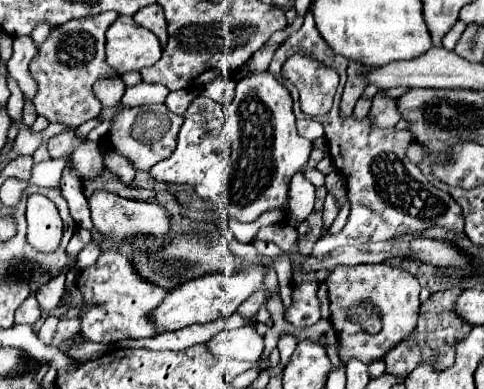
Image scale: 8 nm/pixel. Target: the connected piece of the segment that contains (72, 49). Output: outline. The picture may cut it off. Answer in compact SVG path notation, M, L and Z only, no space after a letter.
M106 11L80 19L72 19L48 35L48 39L38 49L36 57L30 61L30 73L38 83L38 95L34 97L34 107L38 115L44 115L52 123L82 125L88 119L94 119L102 111L102 103L92 91L92 83L98 77L112 75L114 71L104 63L104 33L116 21L115 11Z

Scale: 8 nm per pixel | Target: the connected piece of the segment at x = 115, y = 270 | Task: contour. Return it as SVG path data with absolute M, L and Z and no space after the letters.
M116 249L104 251L102 257L88 269L78 271L74 285L66 285L70 291L70 305L78 307L82 301L86 301L90 307L84 309L82 327L84 327L84 341L94 343L116 343L122 339L138 339L138 337L156 337L160 331L156 331L152 321L152 309L164 301L166 293L170 289L164 289L162 285L150 283L140 273L136 273L136 267L130 259L126 259Z

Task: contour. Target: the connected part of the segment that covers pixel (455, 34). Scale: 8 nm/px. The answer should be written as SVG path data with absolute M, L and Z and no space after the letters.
M458 19L456 23L454 23L454 27L444 35L444 39L442 39L442 45L444 47L454 47L456 45L456 41L460 39L460 35L462 35L462 31L464 31L466 27L464 27L464 23Z

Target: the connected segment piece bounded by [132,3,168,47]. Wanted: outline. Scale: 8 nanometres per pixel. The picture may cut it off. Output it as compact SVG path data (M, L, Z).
M152 3L152 5L146 5L142 9L138 9L136 15L132 15L136 23L140 23L142 27L150 29L162 43L162 47L166 45L168 41L168 33L166 33L166 21L164 21L164 13L160 9L158 3Z

